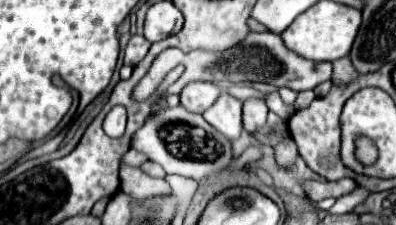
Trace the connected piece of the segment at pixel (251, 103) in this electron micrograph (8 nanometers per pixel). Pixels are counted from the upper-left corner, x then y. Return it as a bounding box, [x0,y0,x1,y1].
[242,99,268,133]

